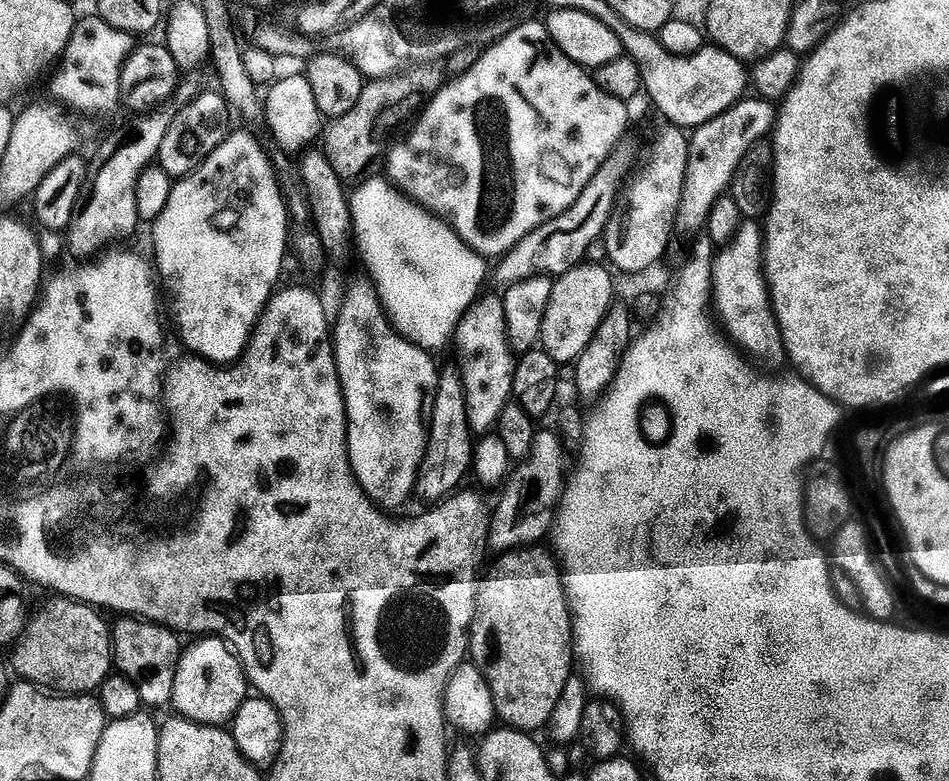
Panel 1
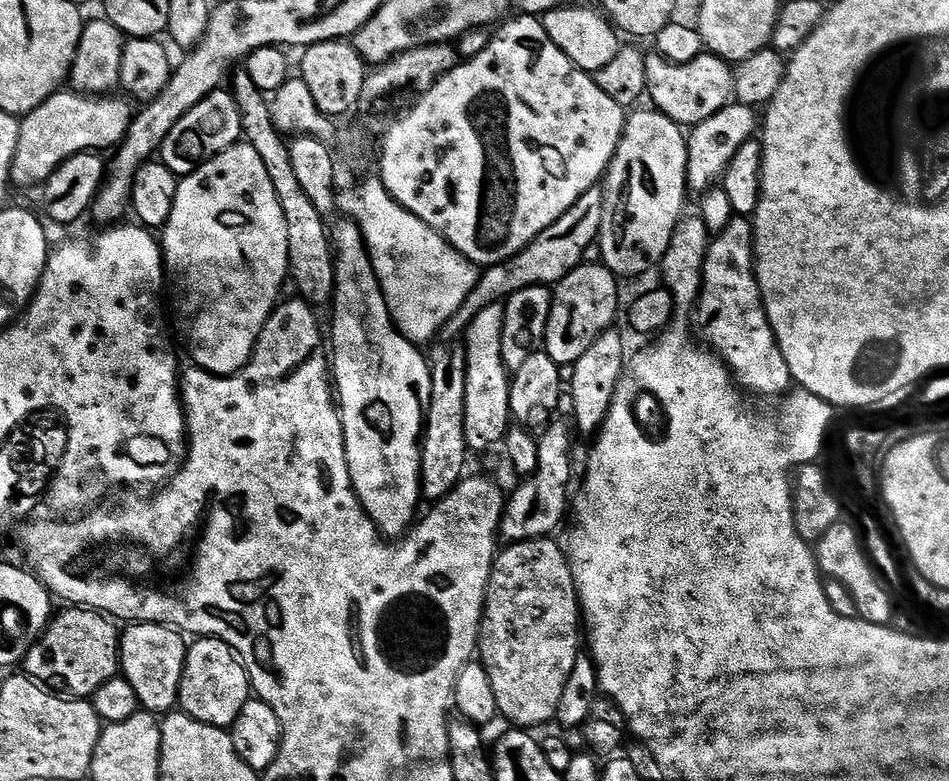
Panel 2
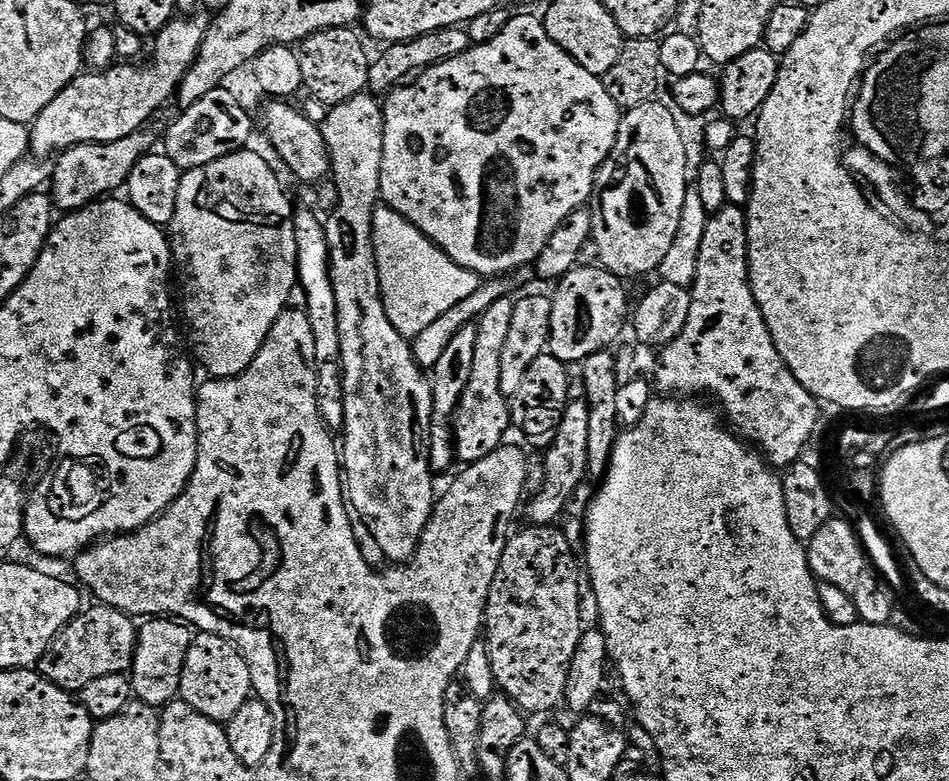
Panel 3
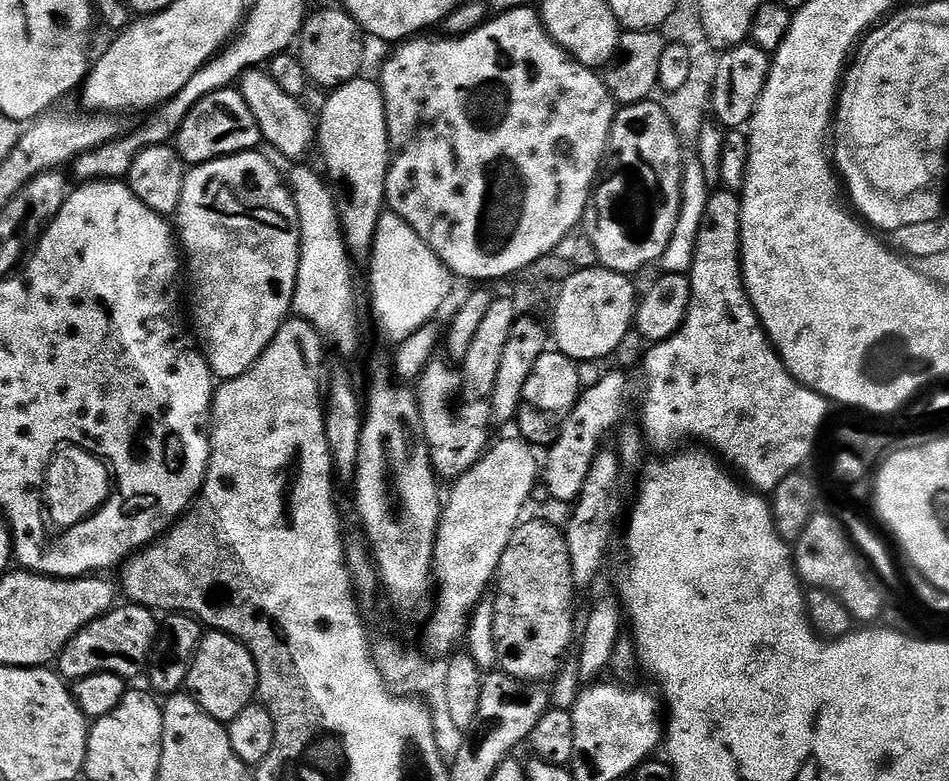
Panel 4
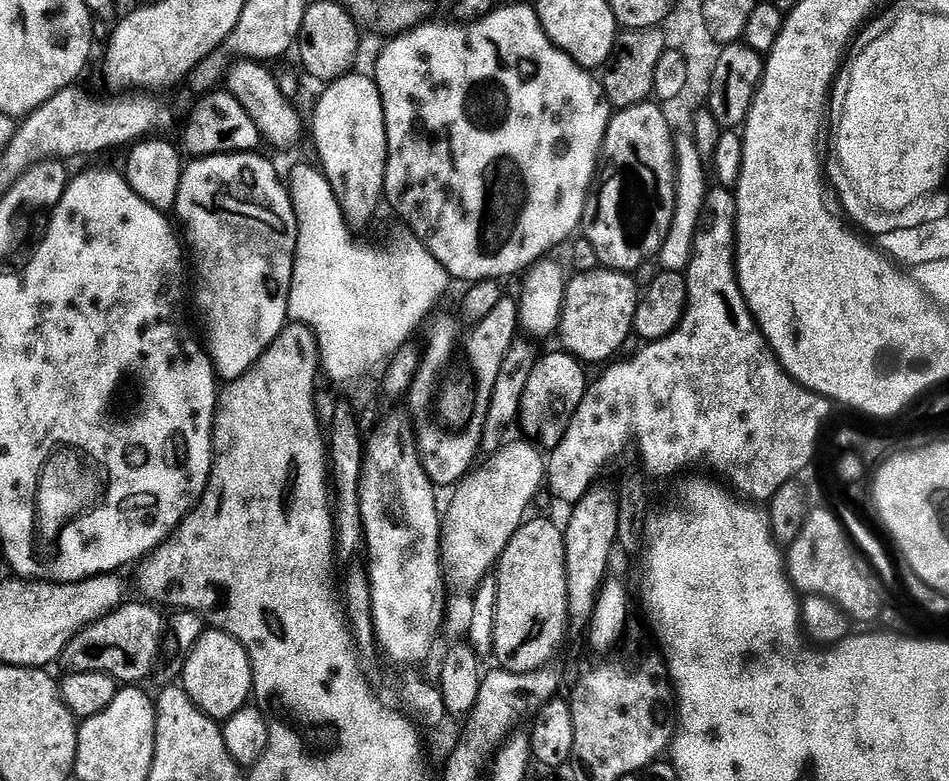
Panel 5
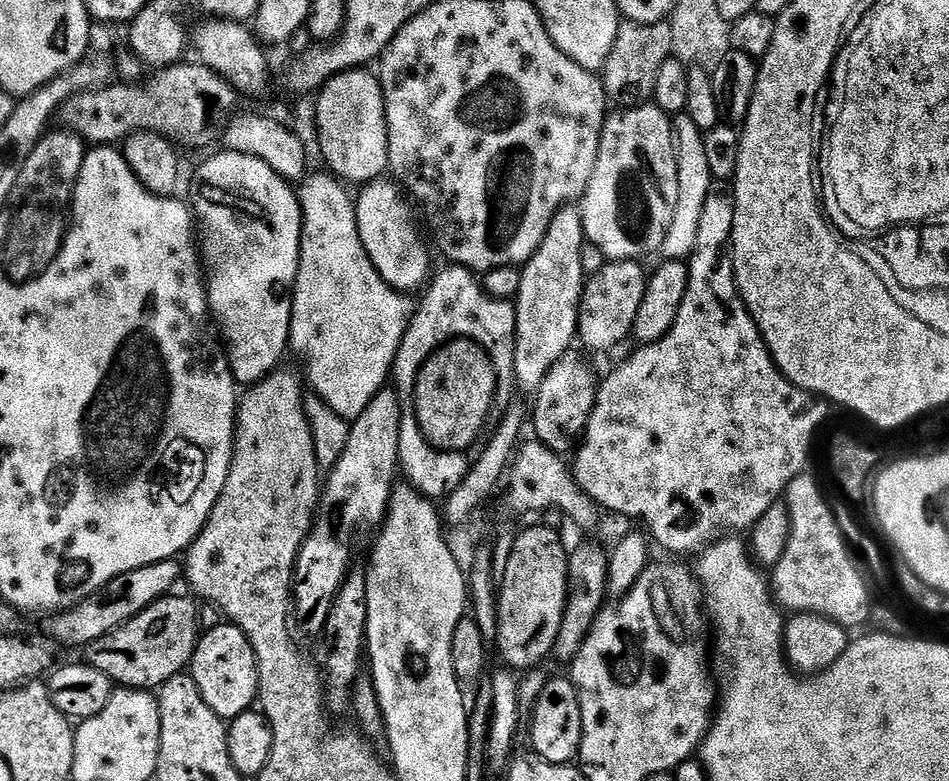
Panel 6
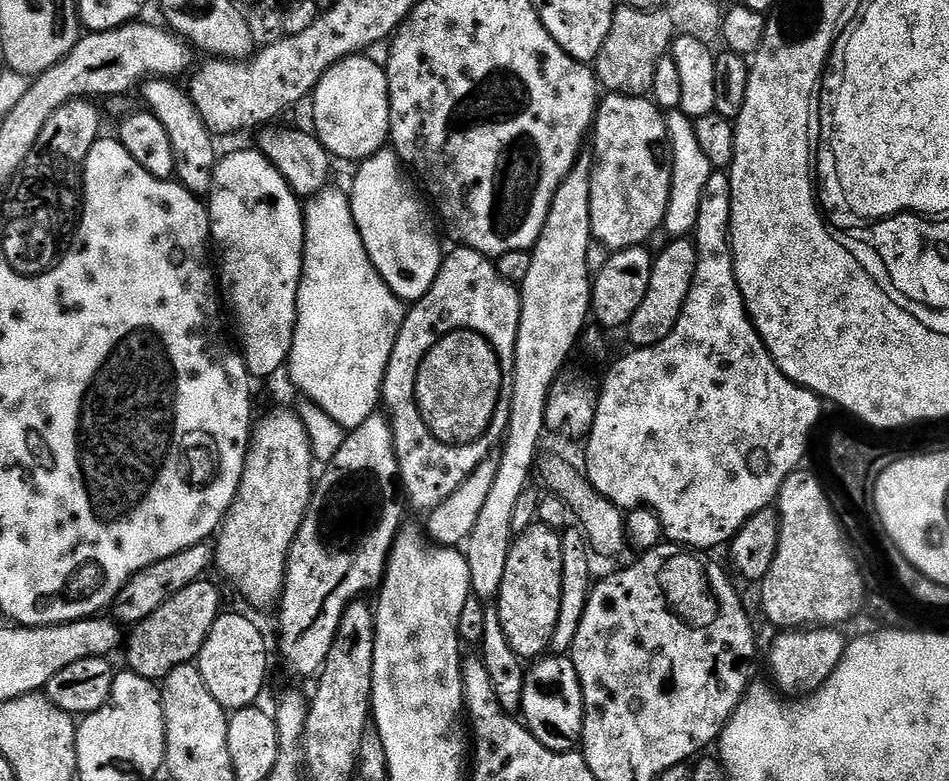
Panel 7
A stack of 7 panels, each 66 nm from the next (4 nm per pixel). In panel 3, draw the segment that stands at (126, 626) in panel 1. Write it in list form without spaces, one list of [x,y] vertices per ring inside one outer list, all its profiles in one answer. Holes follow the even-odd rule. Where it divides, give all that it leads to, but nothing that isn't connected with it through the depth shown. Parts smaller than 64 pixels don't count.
[[[169,617],[150,618],[139,627],[130,676],[133,695],[141,703],[158,710],[179,697],[182,670],[193,639],[186,624]]]

